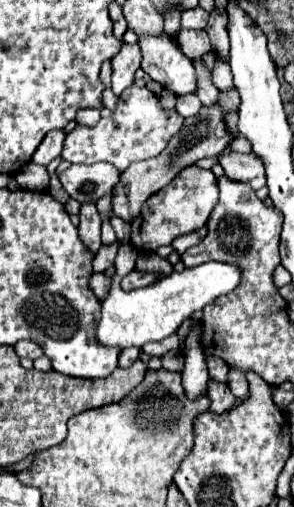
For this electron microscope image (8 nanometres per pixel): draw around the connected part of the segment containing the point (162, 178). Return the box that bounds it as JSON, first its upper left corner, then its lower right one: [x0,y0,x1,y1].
[112,87,240,221]

